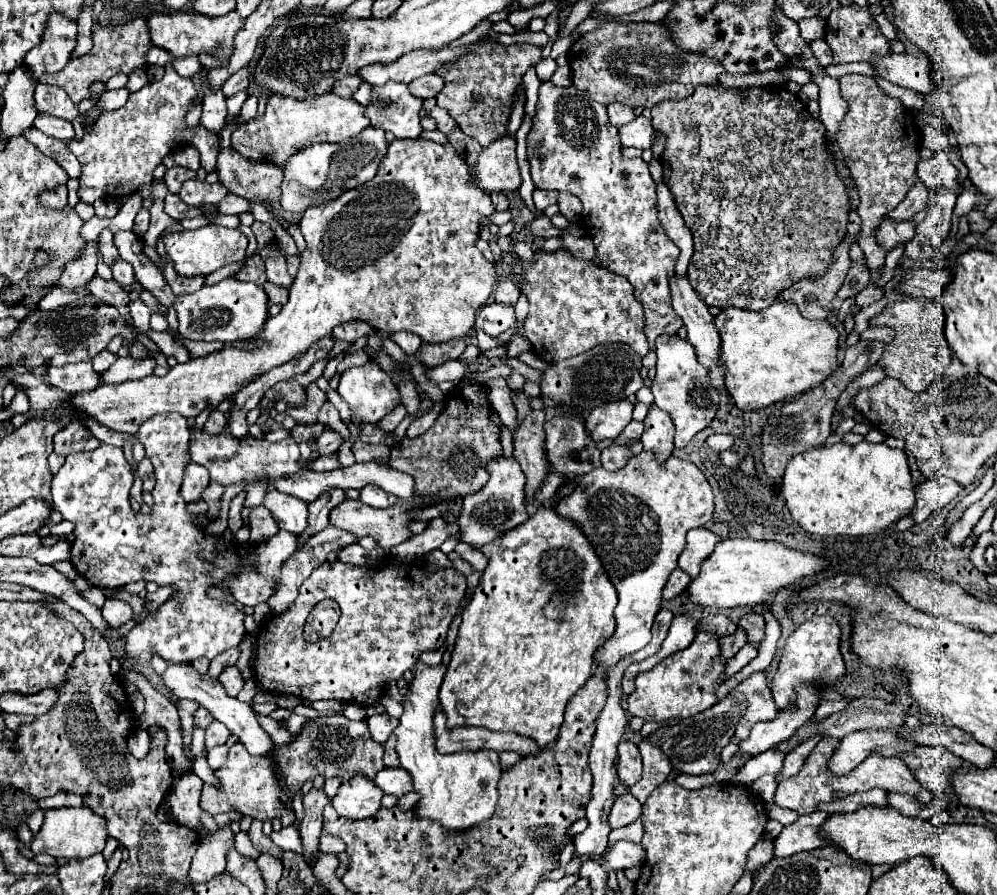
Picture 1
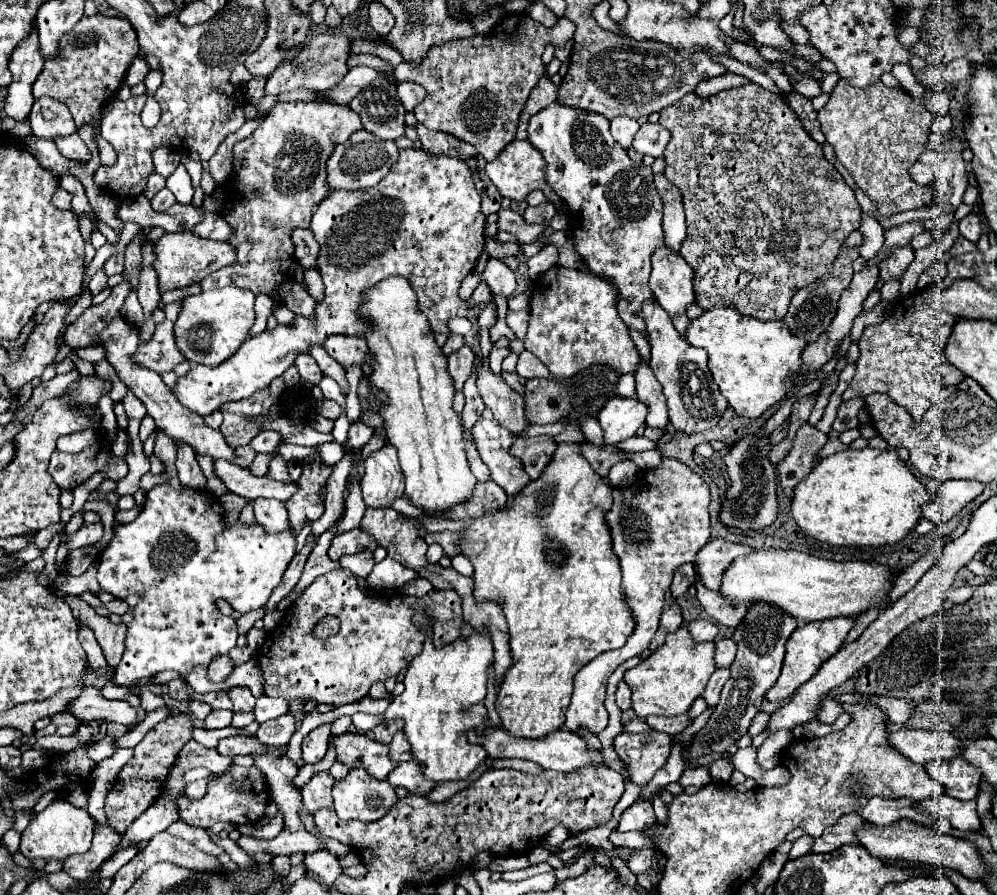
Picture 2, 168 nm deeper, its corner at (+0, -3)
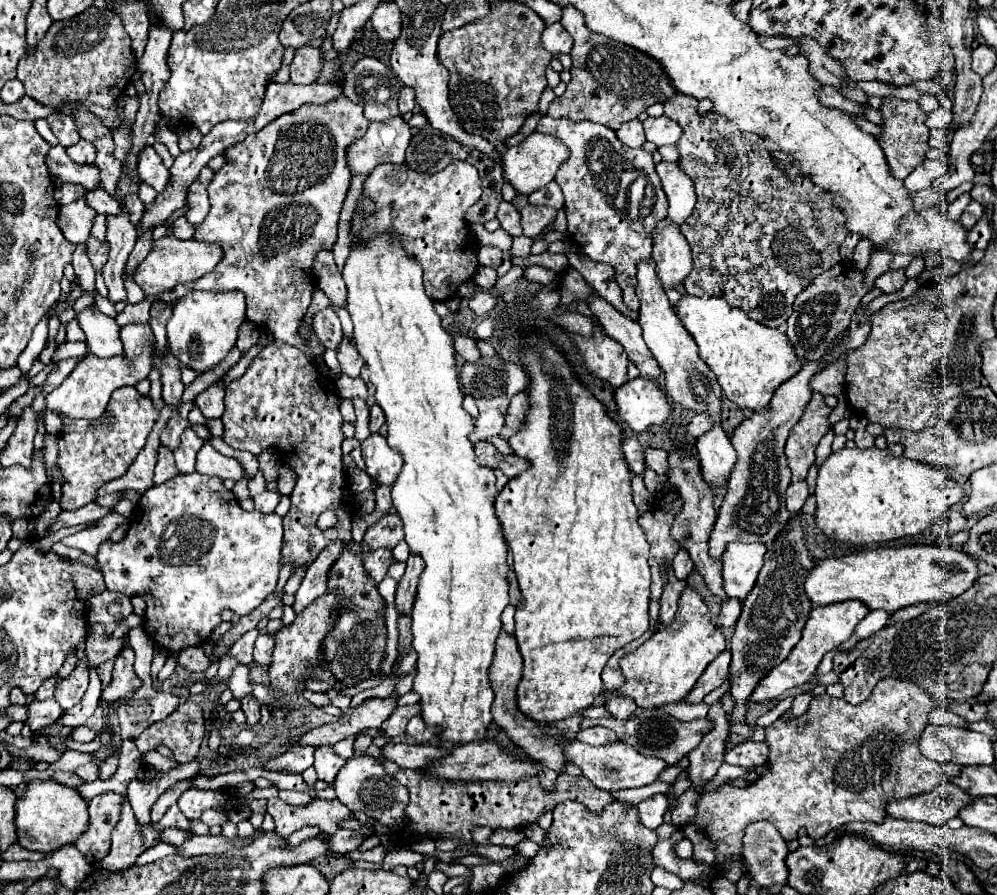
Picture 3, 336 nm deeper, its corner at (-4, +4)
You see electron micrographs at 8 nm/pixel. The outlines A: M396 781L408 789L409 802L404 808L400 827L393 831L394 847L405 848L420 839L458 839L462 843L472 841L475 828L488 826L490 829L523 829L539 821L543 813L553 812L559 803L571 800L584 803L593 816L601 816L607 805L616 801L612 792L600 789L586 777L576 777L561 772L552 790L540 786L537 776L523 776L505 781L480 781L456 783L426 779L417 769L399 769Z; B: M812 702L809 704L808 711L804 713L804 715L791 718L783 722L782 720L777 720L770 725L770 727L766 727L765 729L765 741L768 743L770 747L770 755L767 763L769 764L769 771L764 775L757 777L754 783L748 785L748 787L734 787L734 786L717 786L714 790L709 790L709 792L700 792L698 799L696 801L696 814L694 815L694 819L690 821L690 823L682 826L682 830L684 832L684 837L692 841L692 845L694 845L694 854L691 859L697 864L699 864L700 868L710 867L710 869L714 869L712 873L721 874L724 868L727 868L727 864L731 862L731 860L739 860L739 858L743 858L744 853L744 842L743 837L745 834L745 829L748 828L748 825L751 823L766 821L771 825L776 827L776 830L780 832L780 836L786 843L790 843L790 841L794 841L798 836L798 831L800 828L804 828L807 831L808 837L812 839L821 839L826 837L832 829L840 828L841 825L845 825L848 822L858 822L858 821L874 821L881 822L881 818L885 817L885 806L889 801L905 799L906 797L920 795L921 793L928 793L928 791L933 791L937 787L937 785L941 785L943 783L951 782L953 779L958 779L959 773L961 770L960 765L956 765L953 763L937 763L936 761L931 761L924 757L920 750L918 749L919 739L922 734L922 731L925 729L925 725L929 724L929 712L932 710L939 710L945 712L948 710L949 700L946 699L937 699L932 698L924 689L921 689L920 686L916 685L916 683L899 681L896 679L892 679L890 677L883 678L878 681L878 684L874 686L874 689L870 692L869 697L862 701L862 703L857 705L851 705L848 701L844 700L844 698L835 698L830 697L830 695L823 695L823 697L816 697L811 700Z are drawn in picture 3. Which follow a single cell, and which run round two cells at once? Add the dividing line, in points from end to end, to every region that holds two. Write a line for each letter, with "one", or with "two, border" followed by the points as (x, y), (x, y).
A: one
B: one

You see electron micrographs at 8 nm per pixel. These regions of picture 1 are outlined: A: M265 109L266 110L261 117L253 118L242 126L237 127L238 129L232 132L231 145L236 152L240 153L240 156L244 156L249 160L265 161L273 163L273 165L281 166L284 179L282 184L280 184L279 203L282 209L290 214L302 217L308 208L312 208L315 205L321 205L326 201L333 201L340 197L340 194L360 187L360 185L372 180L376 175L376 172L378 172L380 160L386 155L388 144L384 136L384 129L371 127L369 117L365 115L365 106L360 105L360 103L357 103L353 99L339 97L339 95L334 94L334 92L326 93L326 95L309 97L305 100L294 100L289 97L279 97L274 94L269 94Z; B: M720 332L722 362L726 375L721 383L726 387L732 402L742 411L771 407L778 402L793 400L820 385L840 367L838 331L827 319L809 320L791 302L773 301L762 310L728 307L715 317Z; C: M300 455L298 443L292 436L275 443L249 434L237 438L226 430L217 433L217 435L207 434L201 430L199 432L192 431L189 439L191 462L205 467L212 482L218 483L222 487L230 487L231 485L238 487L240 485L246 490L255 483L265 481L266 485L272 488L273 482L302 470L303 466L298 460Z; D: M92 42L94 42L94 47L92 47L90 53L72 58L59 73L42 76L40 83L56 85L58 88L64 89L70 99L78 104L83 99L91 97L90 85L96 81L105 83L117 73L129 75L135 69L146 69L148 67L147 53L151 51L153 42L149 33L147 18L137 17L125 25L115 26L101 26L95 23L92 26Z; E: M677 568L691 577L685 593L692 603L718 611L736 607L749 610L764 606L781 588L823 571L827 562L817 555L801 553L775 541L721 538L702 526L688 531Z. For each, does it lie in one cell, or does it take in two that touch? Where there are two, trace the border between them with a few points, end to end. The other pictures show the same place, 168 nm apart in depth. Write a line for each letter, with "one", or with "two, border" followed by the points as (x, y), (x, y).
A: two, border (370, 127), (366, 126), (356, 136), (343, 141), (318, 142), (298, 148), (281, 166)
B: one
C: one
D: one
E: two, border (721, 538), (700, 565), (699, 572), (691, 578)

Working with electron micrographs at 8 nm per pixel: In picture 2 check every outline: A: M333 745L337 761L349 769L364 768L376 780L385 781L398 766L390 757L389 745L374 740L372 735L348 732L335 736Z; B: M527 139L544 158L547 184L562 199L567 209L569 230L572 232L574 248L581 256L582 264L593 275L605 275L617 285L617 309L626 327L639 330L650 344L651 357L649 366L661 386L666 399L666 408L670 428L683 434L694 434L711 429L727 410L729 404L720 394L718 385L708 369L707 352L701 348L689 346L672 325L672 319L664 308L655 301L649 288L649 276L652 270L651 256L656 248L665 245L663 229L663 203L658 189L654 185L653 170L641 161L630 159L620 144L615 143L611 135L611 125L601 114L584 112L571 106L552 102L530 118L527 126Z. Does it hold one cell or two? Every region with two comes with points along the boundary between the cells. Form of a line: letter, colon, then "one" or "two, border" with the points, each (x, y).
A: one
B: two, border (654, 300), (647, 299), (641, 304), (644, 335)

